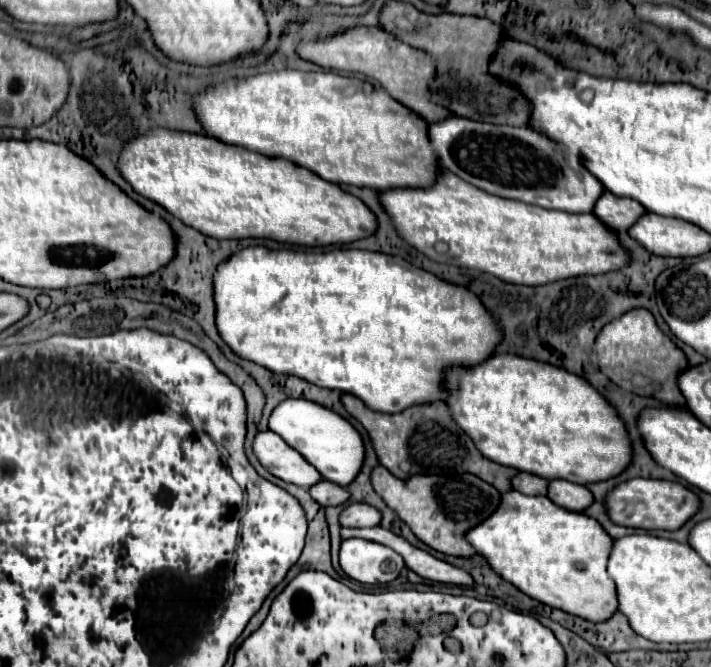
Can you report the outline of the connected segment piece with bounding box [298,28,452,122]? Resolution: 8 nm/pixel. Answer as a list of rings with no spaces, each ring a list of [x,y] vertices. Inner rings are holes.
[[[352,28],[346,30],[334,38],[328,38],[324,42],[302,42],[298,46],[298,54],[304,60],[310,60],[322,68],[328,70],[346,70],[346,72],[360,72],[368,78],[374,78],[380,82],[392,98],[420,114],[428,122],[440,122],[440,118],[452,116],[444,106],[438,106],[432,102],[428,90],[430,80],[436,74],[432,54],[424,50],[416,50],[404,42],[398,42],[390,32],[380,28]]]

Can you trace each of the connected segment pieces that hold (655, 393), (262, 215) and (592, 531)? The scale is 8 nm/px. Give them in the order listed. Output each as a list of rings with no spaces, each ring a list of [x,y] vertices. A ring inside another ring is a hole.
[[[630,310],[604,326],[604,330],[596,338],[596,356],[598,356],[598,366],[600,370],[612,378],[614,384],[620,388],[626,388],[630,392],[656,398],[668,406],[684,406],[686,400],[678,388],[678,374],[682,374],[690,364],[686,354],[656,326],[654,316],[644,310]],[[636,376],[644,376],[652,380],[654,384],[648,384],[646,388],[640,388],[634,384]]]
[[[164,128],[150,130],[122,148],[118,168],[138,194],[158,202],[176,218],[212,238],[264,238],[298,246],[330,246],[368,238],[378,228],[378,220],[372,210],[338,184],[320,180],[318,174],[312,174],[310,170],[304,170],[302,166],[296,166],[284,158],[268,158],[244,146],[232,146],[212,136]]]
[[[512,490],[502,494],[500,508],[488,520],[472,528],[466,538],[502,578],[506,578],[524,594],[542,604],[570,612],[580,618],[588,618],[588,622],[604,622],[604,618],[612,618],[612,614],[618,612],[616,584],[606,572],[608,554],[612,552],[614,538],[594,518],[582,512],[560,508],[544,496],[526,496]]]

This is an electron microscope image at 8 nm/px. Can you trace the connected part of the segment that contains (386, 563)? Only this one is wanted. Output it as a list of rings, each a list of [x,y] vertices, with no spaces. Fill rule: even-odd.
[[[344,540],[340,548],[342,570],[362,584],[386,584],[404,568],[400,554],[370,540]]]

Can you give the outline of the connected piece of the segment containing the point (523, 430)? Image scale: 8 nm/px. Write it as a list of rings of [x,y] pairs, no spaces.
[[[494,354],[474,368],[448,368],[444,386],[450,392],[446,404],[454,420],[474,440],[476,448],[496,464],[530,472],[546,480],[592,484],[622,474],[632,462],[632,440],[616,408],[606,402],[590,382],[584,382],[584,378],[564,368],[512,354]]]

